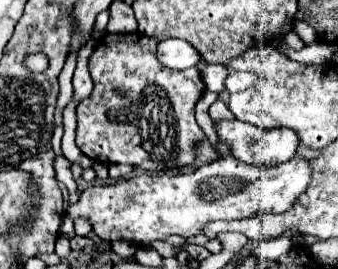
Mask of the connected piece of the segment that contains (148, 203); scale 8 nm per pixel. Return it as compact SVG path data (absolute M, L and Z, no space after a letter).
M223 156L191 172L181 174L143 174L129 180L119 180L111 186L89 186L81 192L77 204L67 208L69 218L85 216L95 234L103 240L127 238L137 246L147 246L153 240L165 240L171 234L191 238L211 220L239 220L257 214L281 214L307 190L311 182L311 166L303 156L293 156L279 166L263 168Z

